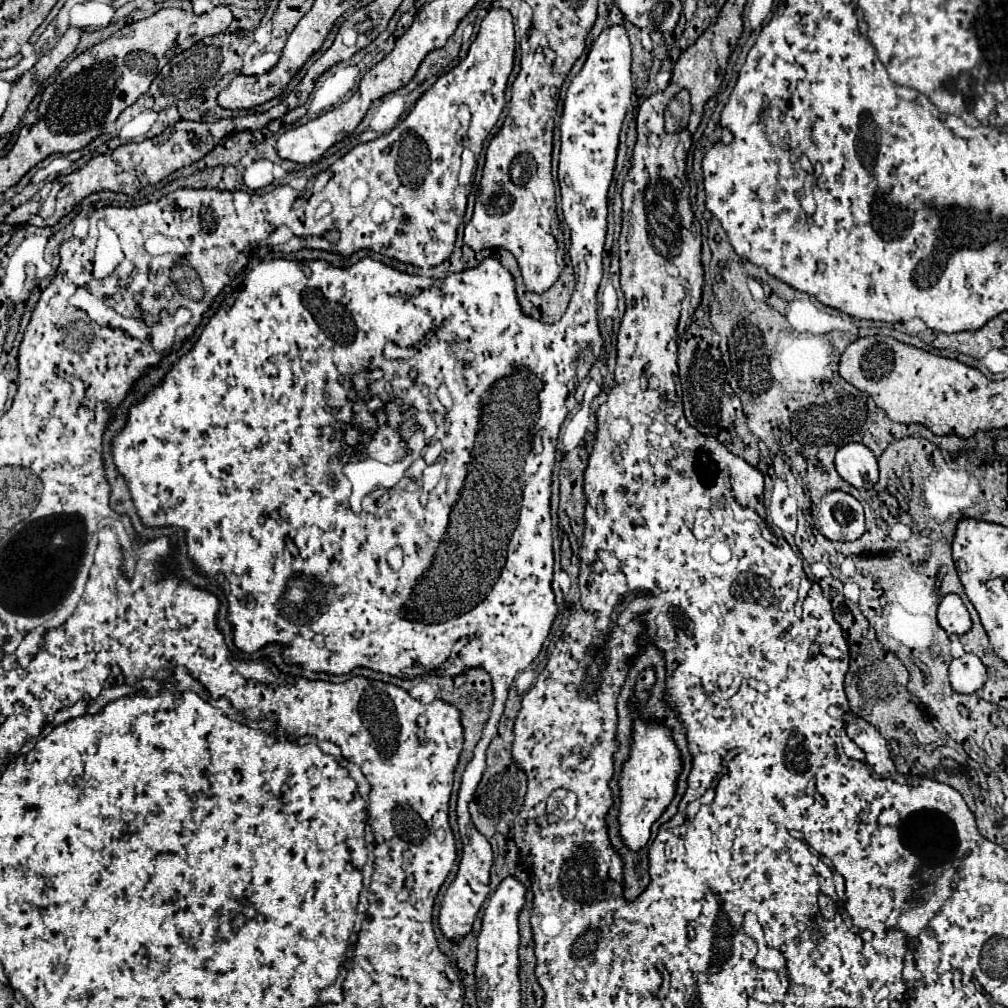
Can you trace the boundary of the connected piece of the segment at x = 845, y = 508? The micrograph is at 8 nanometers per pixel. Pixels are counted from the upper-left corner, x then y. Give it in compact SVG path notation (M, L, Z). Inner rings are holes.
M830 491L818 507L820 533L830 541L856 541L864 533L864 509L844 491Z

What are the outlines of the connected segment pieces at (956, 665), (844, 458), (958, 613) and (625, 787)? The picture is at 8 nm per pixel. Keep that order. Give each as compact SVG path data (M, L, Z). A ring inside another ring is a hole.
M972 653L954 659L950 665L950 685L956 693L976 693L986 679L984 663Z
M848 443L838 449L836 471L856 489L872 489L878 483L878 461L862 443Z
M950 593L942 599L938 607L938 623L948 635L964 635L970 631L970 613L958 595Z
M638 717L634 723L632 739L634 739L634 743L630 747L630 757L624 763L624 771L620 777L620 835L624 837L626 845L630 849L642 849L650 839L652 823L664 813L664 809L670 805L670 801L674 797L676 777L680 773L680 753L672 741L670 729L666 729L654 721L642 719L642 717Z

